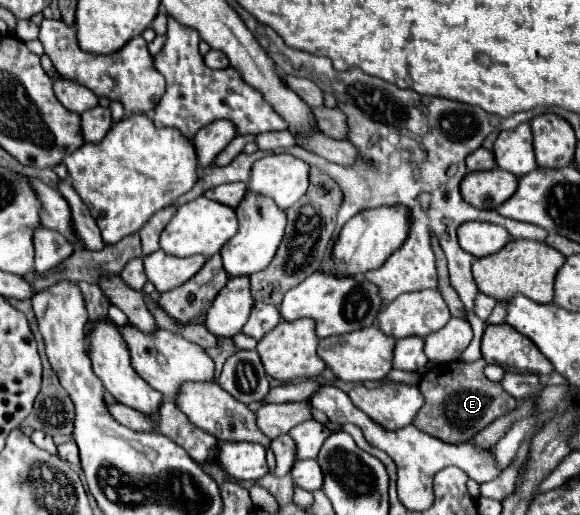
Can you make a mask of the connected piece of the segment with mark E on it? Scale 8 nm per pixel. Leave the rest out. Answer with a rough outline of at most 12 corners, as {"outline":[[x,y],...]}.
{"outline":[[457,360],[425,372],[413,426],[441,440],[473,438],[517,400]]}

